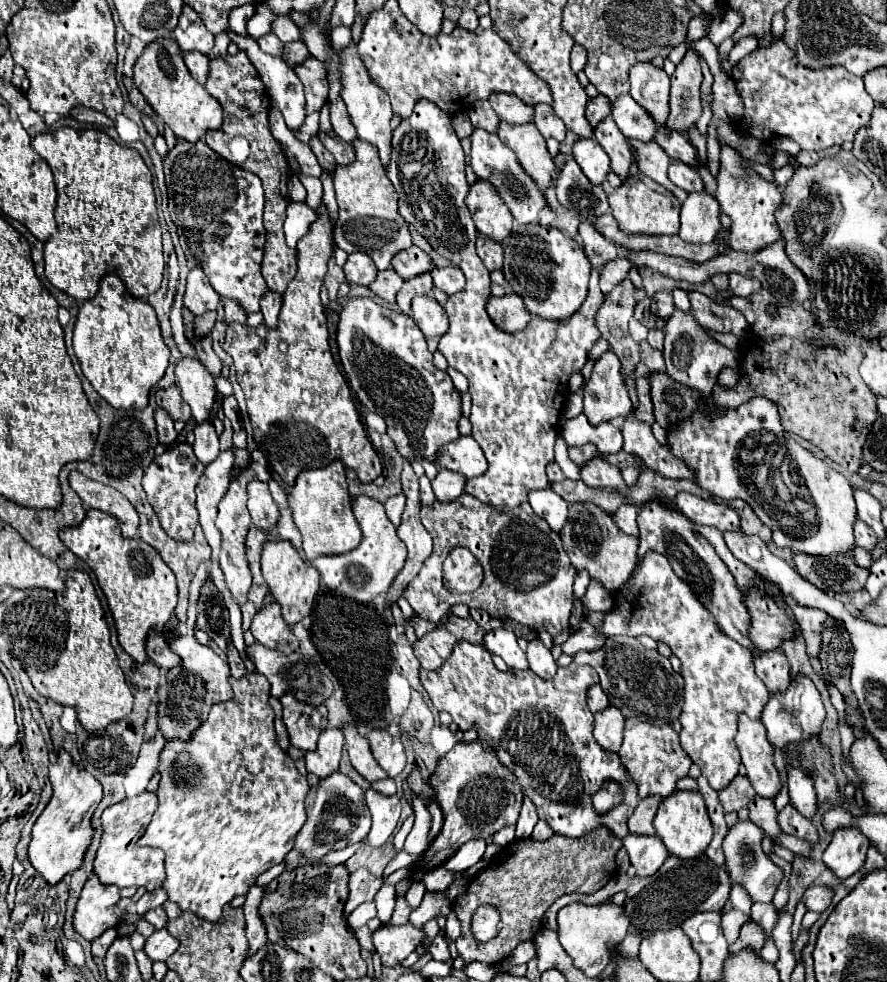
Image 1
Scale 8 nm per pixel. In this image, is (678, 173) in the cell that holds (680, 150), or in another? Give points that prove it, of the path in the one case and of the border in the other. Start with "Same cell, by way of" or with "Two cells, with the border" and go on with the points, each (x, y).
Two cells, with the border (671, 160), (680, 160), (681, 162), (689, 164), (690, 166), (693, 166), (695, 169), (697, 169)

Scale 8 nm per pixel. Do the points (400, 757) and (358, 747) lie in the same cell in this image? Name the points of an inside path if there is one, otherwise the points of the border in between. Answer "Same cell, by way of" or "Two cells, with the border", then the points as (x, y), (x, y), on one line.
Two cells, with the border (366, 734), (372, 754), (380, 768), (386, 772), (387, 777)

